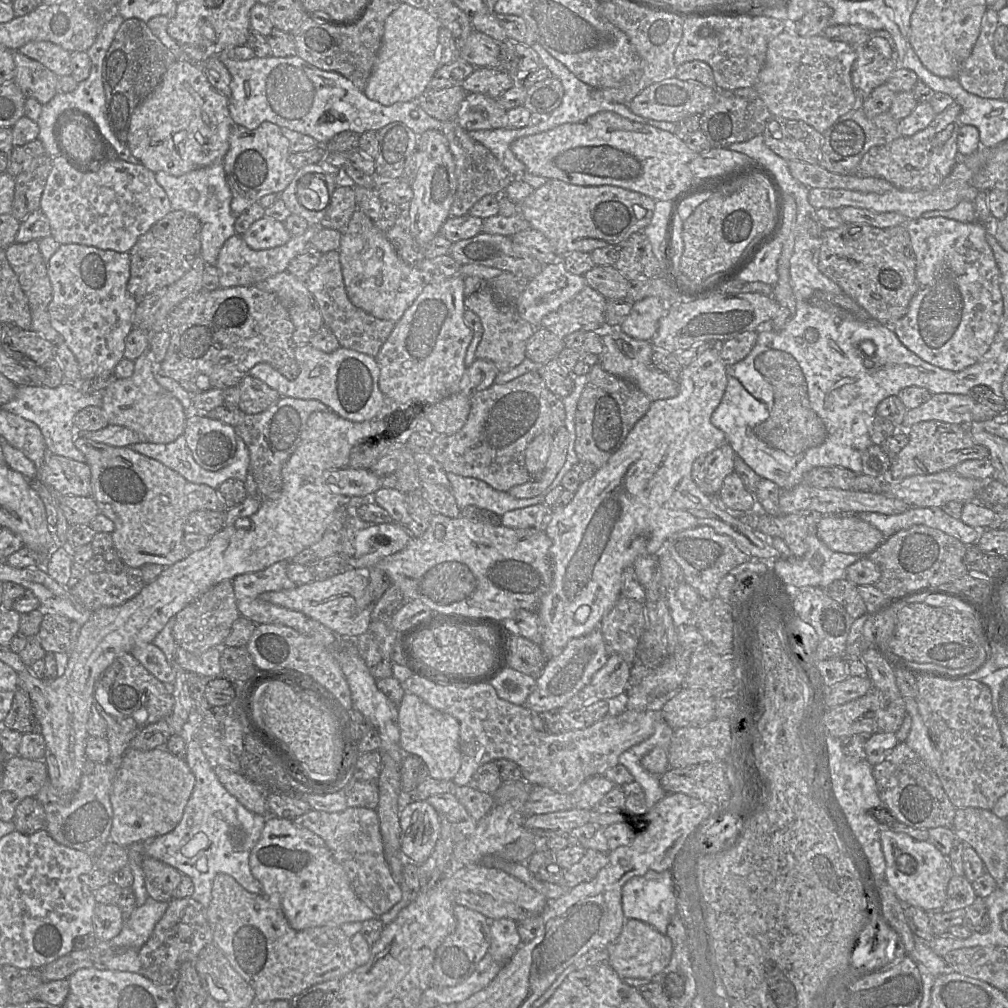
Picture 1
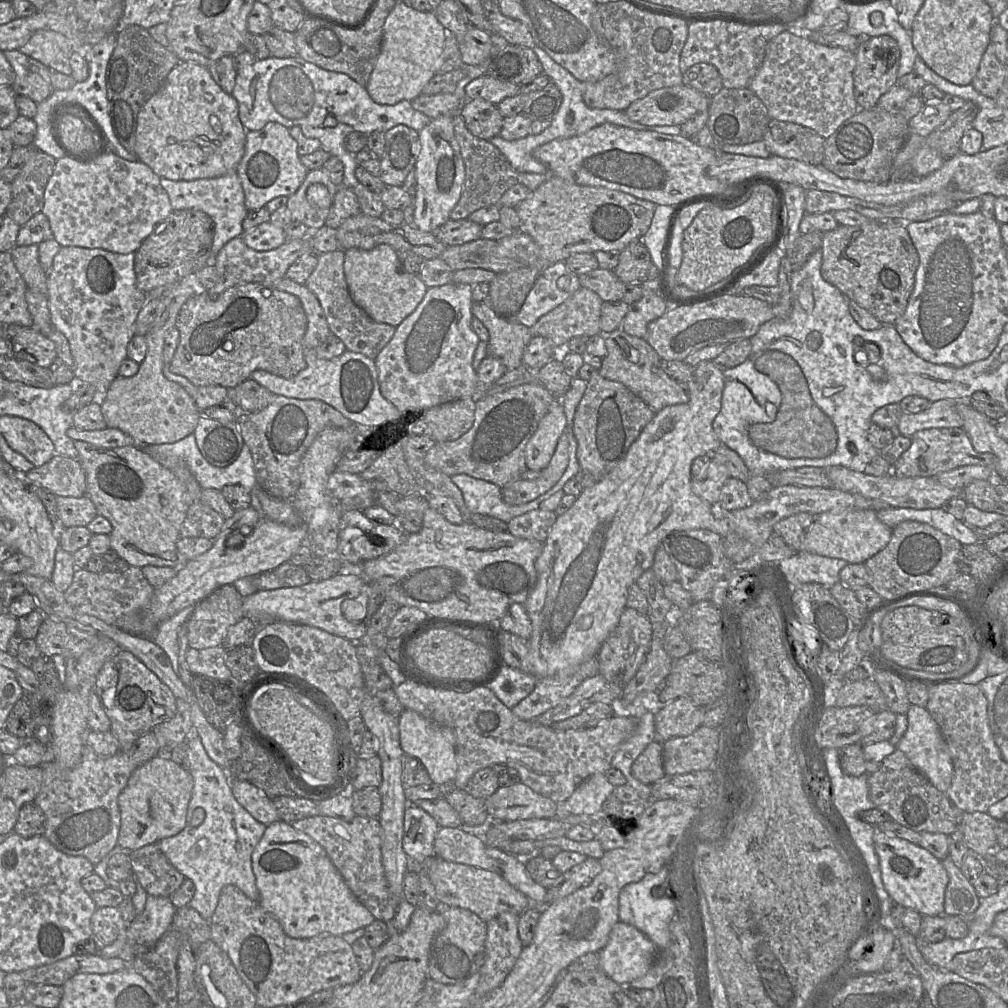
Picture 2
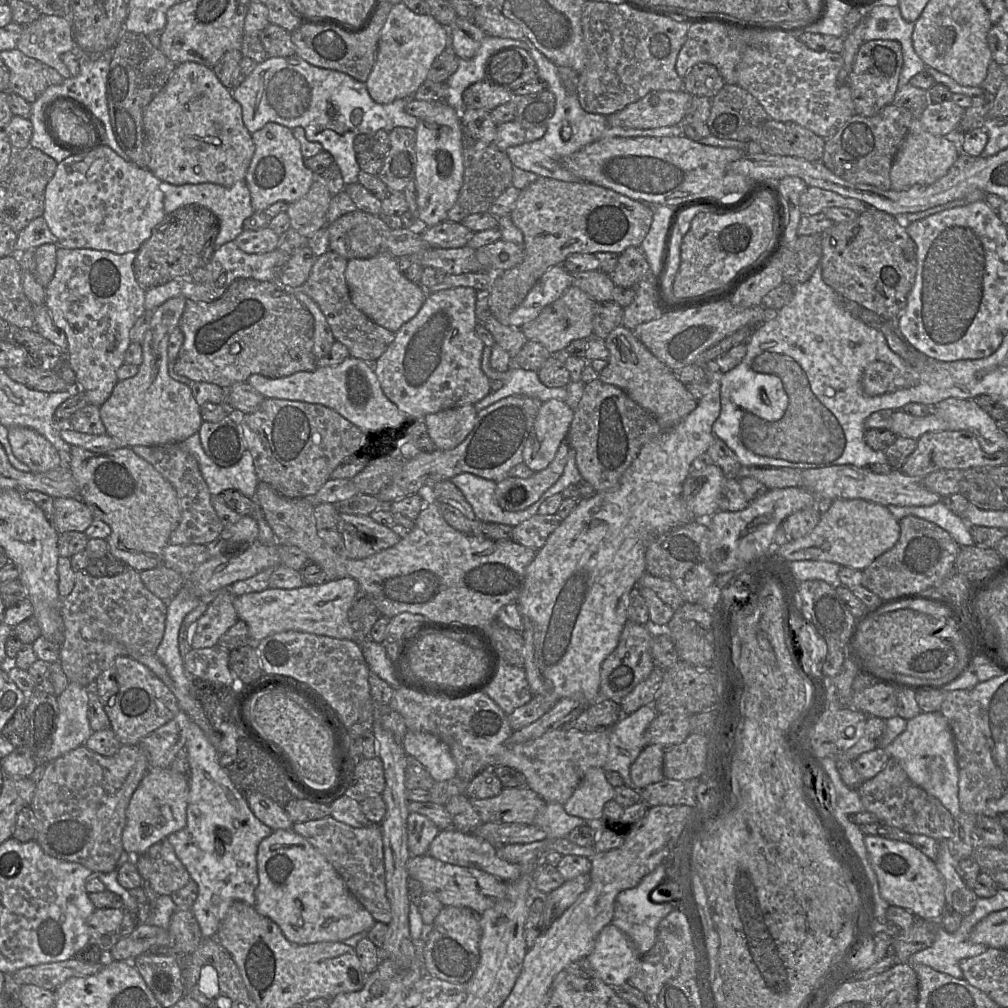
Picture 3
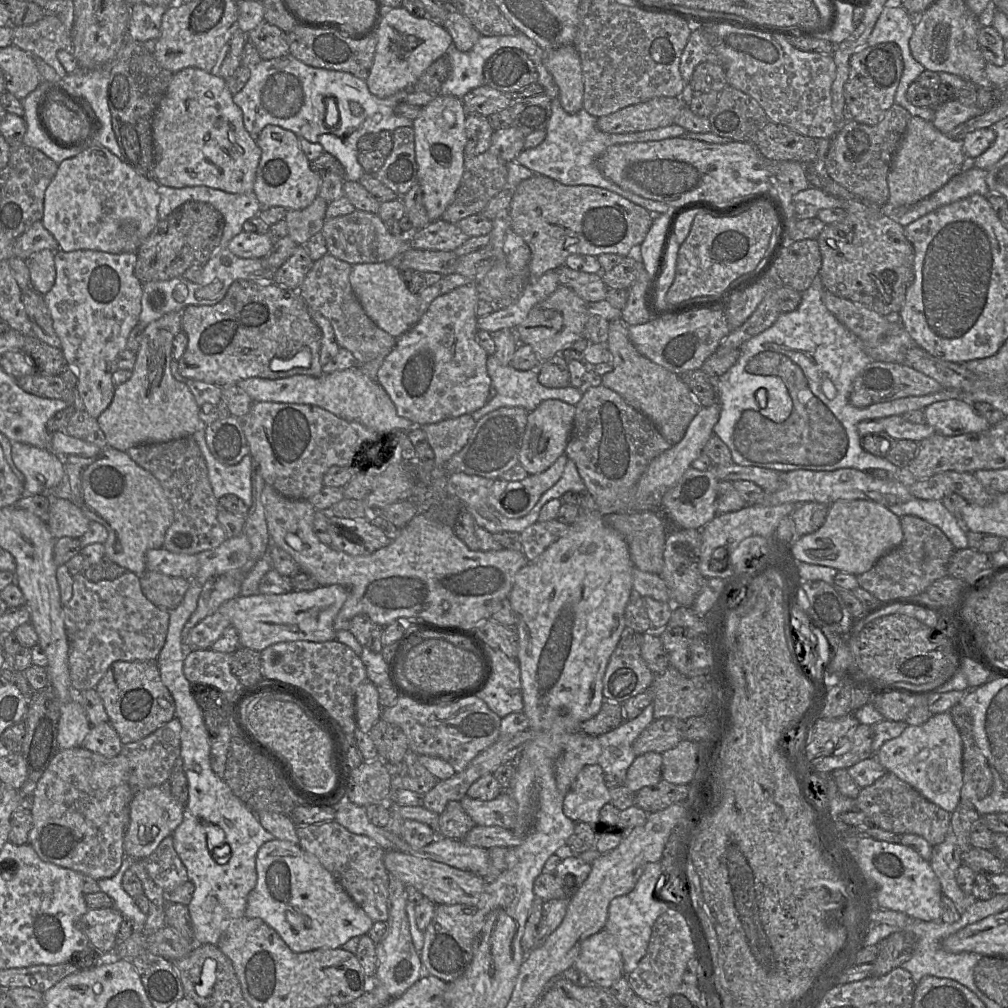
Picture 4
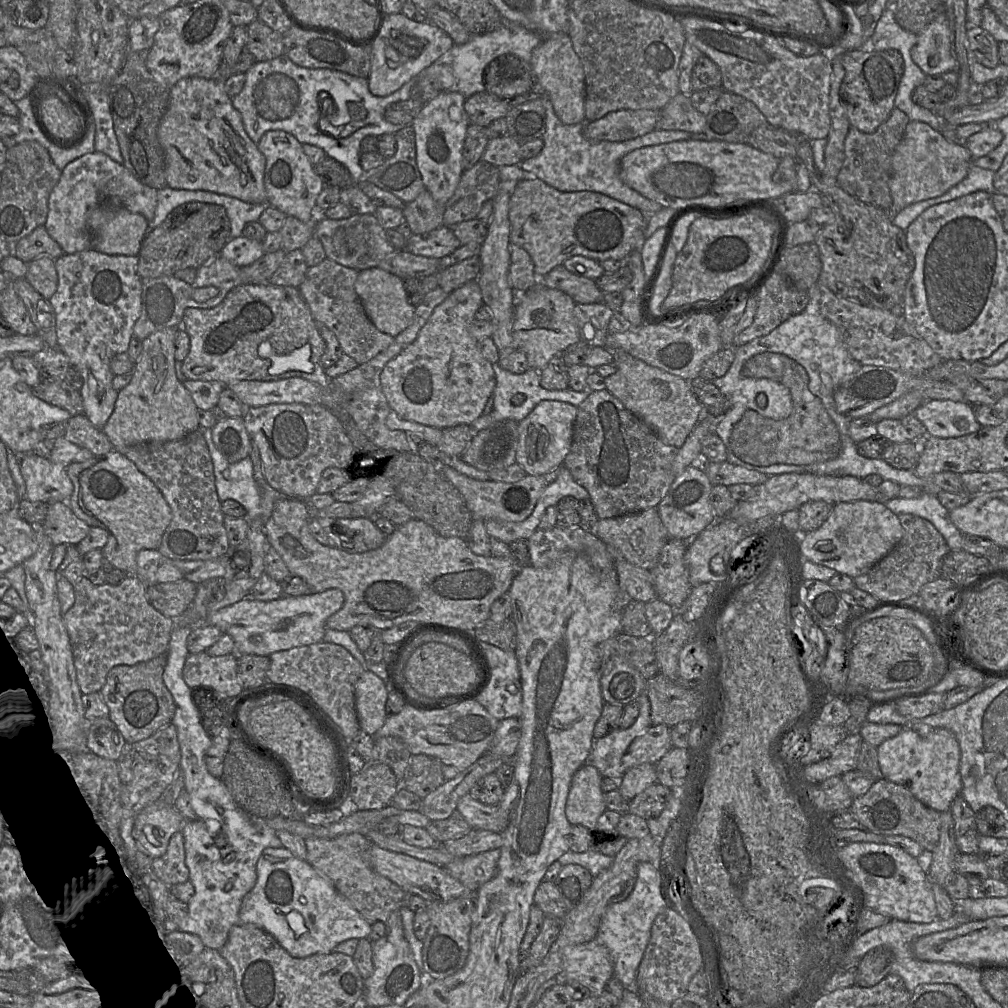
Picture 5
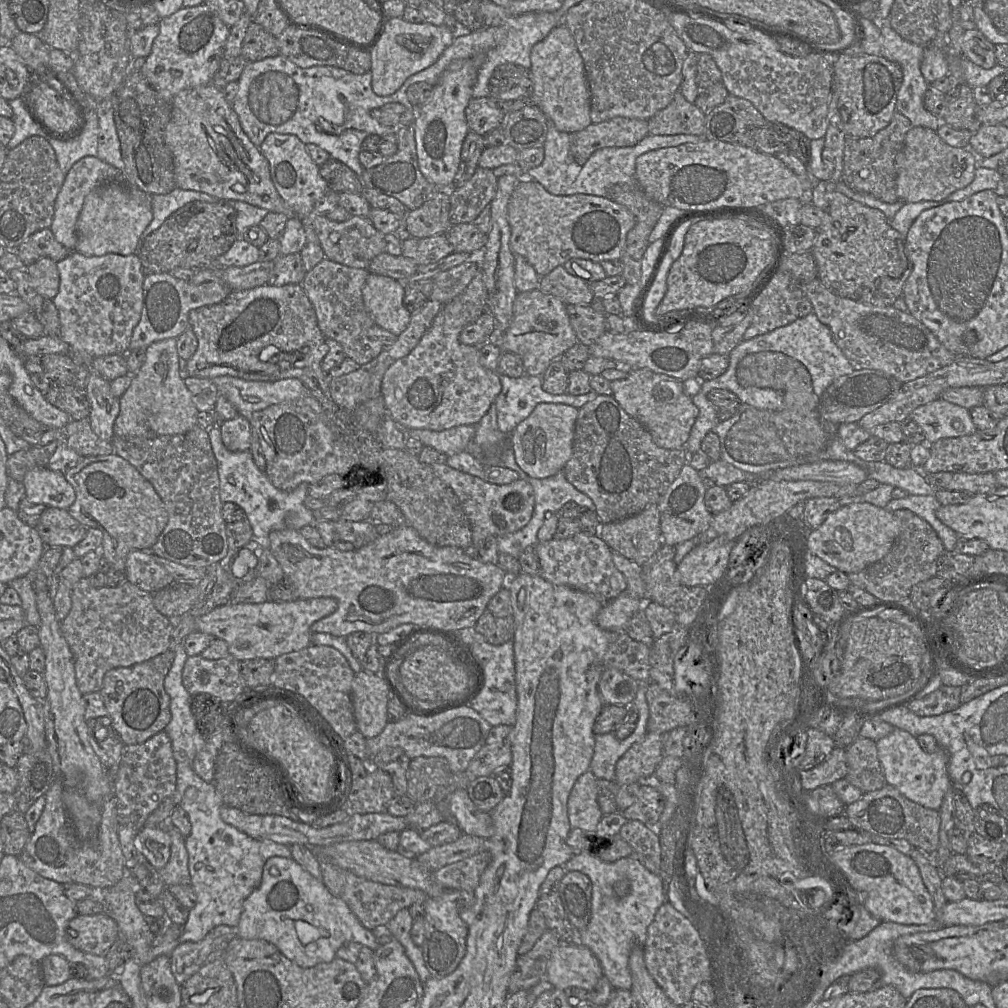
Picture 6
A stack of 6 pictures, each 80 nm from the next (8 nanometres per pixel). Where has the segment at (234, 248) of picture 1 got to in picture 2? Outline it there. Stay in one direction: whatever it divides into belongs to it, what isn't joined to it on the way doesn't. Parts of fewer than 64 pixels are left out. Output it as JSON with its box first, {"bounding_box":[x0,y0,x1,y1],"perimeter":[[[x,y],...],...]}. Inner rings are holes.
{"bounding_box":[207,235,311,296],"perimeter":[[[310,235],[306,238],[286,241],[278,248],[268,251],[254,250],[248,247],[241,237],[235,237],[216,255],[214,266],[217,271],[217,283],[207,293],[210,296],[218,296],[232,286],[246,283],[260,283],[266,287],[273,287],[272,284],[285,277],[291,264],[311,247]]]}

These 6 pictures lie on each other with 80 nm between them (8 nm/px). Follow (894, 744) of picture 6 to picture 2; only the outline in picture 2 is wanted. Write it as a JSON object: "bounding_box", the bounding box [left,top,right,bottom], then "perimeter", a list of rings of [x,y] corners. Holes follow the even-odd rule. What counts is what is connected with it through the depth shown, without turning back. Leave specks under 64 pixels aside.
{"bounding_box":[896,704,954,793],"perimeter":[[[911,704],[908,712],[908,728],[896,744],[913,766],[924,774],[928,780],[941,792],[947,793],[954,776],[954,767],[948,746],[940,732],[939,726],[928,710],[915,704]]]}

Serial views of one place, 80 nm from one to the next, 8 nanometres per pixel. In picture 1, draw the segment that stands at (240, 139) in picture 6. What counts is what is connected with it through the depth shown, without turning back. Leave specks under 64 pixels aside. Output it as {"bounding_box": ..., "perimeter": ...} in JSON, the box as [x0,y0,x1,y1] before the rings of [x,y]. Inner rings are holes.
{"bounding_box":[127,60,234,176],"perimeter":[[[177,60],[164,74],[158,87],[135,109],[131,117],[127,145],[141,164],[154,173],[163,171],[172,176],[181,176],[223,161],[230,147],[230,135],[234,125],[229,110],[229,98],[210,84],[199,64]]]}

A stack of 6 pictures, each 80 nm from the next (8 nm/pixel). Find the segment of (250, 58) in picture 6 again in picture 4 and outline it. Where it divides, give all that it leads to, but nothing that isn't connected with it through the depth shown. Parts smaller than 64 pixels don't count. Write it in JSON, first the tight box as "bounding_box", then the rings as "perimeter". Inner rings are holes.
{"bounding_box":[245,21,290,60],"perimeter":[[[266,21],[245,34],[263,60],[290,54],[287,33]]]}

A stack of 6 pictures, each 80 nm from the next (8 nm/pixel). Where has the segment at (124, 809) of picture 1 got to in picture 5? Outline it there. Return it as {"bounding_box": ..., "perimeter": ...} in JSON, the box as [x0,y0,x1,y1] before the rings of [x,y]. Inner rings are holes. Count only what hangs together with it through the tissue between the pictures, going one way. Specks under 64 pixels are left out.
{"bounding_box":[134,800,184,859],"perimeter":[[[159,800],[139,813],[134,824],[134,838],[139,851],[149,859],[163,856],[172,836],[181,831],[184,818],[174,805]]]}

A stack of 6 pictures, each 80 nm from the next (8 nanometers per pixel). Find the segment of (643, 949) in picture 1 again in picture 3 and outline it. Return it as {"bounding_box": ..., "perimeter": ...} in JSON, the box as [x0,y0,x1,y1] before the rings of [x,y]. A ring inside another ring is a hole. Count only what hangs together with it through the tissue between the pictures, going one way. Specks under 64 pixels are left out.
{"bounding_box":[587,923,641,987],"perimeter":[[[612,923],[605,926],[599,933],[593,950],[587,956],[594,970],[594,977],[601,979],[611,987],[618,987],[629,981],[636,972],[641,956],[634,948],[630,939]]]}

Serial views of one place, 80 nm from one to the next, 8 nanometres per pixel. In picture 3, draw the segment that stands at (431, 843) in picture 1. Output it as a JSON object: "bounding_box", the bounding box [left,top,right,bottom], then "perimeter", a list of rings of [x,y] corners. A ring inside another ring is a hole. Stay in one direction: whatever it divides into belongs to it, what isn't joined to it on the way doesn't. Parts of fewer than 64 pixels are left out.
{"bounding_box":[407,812,439,856],"perimeter":[[[411,812],[407,818],[408,849],[412,856],[425,855],[439,828],[426,816]]]}

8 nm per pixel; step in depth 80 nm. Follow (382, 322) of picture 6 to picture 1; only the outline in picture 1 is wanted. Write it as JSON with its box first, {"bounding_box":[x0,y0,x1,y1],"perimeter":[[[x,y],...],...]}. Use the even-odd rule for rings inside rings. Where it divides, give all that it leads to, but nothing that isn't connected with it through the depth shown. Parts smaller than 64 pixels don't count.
{"bounding_box":[339,208,426,323],"perimeter":[[[359,208],[342,231],[339,253],[350,301],[375,318],[397,323],[426,285],[419,269],[399,257],[385,232]]]}

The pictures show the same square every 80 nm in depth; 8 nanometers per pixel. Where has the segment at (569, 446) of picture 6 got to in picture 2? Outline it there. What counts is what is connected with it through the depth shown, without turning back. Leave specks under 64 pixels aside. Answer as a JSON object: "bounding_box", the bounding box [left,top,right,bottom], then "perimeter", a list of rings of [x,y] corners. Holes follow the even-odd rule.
{"bounding_box":[526,399,567,472],"perimeter":[[[555,399],[526,444],[527,469],[540,472],[549,464],[566,426],[567,420],[563,405],[559,399]]]}

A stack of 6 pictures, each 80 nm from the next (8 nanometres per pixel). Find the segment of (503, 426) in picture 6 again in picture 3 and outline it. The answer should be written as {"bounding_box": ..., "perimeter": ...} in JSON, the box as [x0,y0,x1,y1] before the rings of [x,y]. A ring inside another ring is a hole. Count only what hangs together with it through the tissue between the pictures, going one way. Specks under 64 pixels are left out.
{"bounding_box":[474,347,566,412],"perimeter":[[[484,347],[481,359],[481,368],[490,381],[499,380],[503,383],[503,386],[495,392],[490,392],[479,402],[475,403],[474,407],[476,412],[481,411],[503,398],[515,395],[536,398],[542,403],[552,398],[560,401],[566,400],[566,387],[546,387],[541,383],[537,372],[535,371],[527,371],[514,365],[505,372],[494,370],[490,365],[491,352],[491,347]]]}

